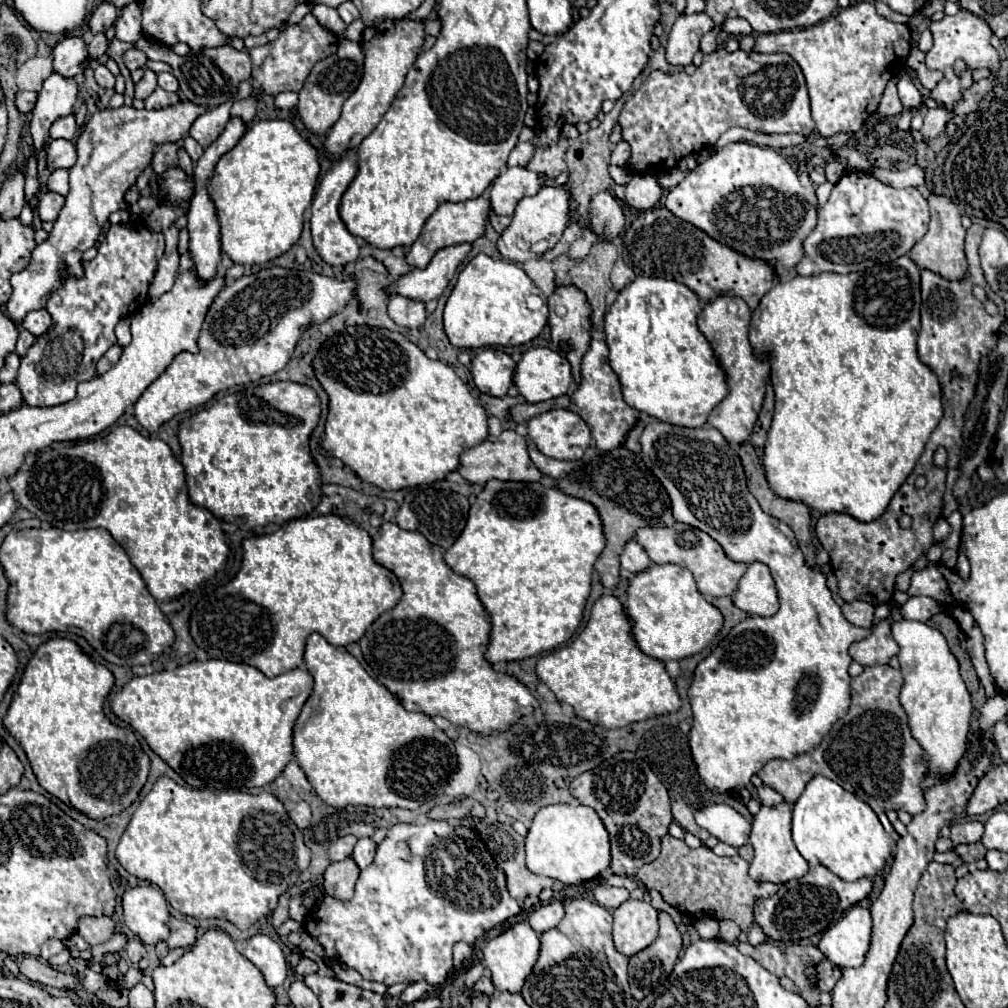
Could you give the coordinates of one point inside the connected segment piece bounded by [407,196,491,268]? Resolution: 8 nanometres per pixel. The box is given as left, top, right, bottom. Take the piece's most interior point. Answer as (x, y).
(453, 223)

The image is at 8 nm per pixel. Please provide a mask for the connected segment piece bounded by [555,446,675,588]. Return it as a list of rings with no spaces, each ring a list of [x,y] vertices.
[[[625,446],[605,452],[605,456],[597,456],[585,468],[575,470],[569,476],[555,482],[555,486],[569,496],[591,502],[601,514],[607,546],[599,556],[595,568],[605,588],[615,588],[619,584],[619,552],[623,552],[623,544],[627,544],[627,540],[635,538],[635,532],[639,528],[675,524],[667,490],[659,484],[659,480],[655,480],[653,472],[643,464],[641,456],[629,452]]]

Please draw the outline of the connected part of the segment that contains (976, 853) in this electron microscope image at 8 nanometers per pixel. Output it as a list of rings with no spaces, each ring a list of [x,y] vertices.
[[[975,842],[975,844],[969,844],[969,846],[965,846],[965,844],[959,846],[959,856],[963,858],[963,864],[971,864],[971,862],[983,858],[985,852],[987,850],[985,850],[985,846],[981,842]]]

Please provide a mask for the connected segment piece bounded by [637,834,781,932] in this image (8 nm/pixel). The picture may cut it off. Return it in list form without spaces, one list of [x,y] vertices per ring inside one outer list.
[[[663,836],[663,848],[661,856],[653,860],[651,864],[645,864],[637,878],[647,886],[657,890],[667,904],[677,908],[679,912],[691,914],[693,918],[701,916],[713,916],[717,920],[729,918],[739,924],[743,932],[749,932],[749,926],[753,924],[753,906],[759,898],[773,896],[781,884],[771,882],[757,882],[749,876],[749,862],[741,856],[733,858],[721,858],[715,856],[709,848],[689,848],[683,840],[677,840],[673,836]]]

